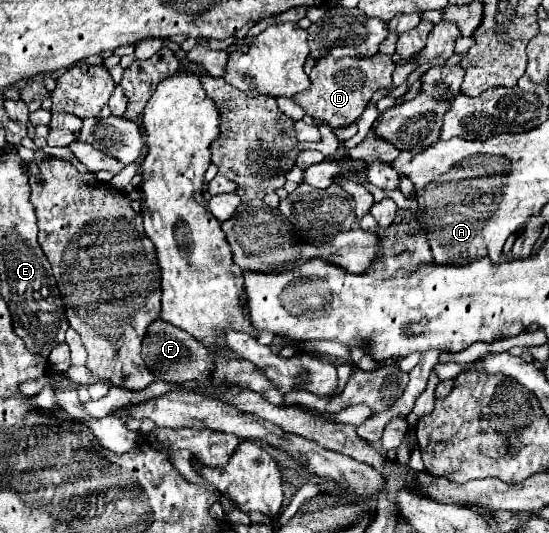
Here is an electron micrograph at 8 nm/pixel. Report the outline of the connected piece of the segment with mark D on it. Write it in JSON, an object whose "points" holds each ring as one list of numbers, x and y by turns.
{"points":[[377,53,367,59,355,59,355,57,345,57,345,59,333,59,333,57,321,57,317,59,313,71,311,71,311,87,299,95,293,97,295,105,303,107,303,111,311,117,327,121,331,127,347,127,359,119,367,103,371,101,371,95,381,89,391,85,391,75,393,75,395,63,391,57]]}

